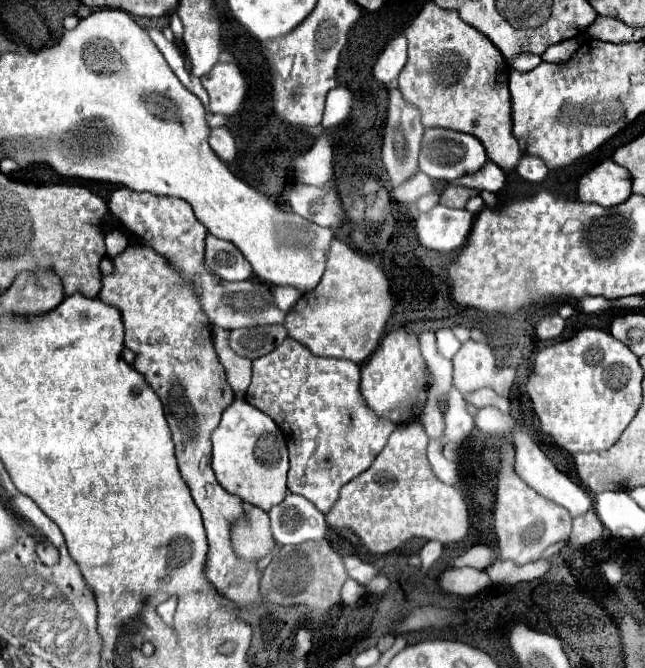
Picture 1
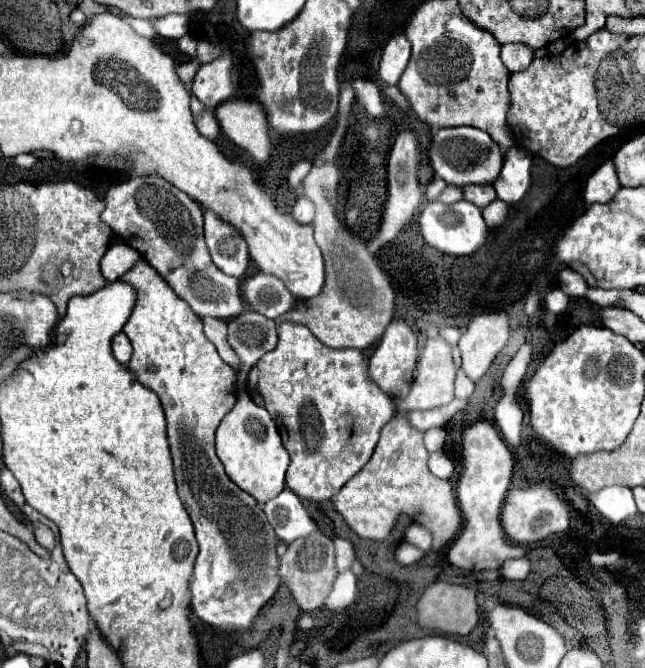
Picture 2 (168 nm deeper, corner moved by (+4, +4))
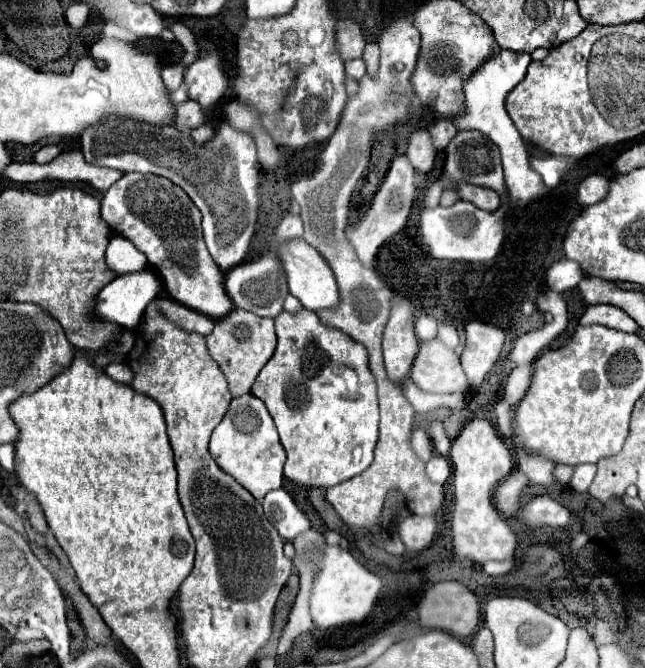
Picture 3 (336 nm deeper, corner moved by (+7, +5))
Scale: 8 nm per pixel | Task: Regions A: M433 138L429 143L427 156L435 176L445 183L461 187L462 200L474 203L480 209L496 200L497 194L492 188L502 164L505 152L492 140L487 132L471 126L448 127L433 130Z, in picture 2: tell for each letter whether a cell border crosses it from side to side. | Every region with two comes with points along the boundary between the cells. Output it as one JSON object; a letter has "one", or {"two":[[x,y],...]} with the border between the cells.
{"A":{"two":[[491,185],[465,184],[461,187]]}}

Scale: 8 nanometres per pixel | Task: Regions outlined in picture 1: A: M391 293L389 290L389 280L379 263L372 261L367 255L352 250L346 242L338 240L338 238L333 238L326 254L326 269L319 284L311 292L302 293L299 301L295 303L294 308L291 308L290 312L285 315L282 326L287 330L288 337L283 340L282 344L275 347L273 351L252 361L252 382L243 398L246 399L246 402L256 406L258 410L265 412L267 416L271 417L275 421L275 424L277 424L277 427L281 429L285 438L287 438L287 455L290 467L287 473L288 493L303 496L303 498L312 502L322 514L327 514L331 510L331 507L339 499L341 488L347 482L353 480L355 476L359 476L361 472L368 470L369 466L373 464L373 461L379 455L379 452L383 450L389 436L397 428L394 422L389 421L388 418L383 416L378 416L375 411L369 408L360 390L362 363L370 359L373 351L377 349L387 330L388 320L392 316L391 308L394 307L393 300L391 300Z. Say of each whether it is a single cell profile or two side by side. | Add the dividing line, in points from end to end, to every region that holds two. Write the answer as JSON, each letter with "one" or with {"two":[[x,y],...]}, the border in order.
{"A":{"two":[[288,337],[290,336],[300,341],[318,356],[350,359],[361,365]]}}

